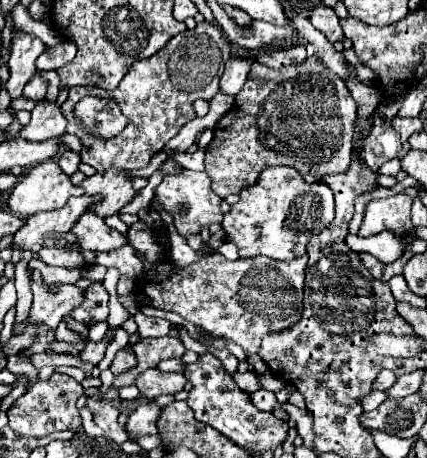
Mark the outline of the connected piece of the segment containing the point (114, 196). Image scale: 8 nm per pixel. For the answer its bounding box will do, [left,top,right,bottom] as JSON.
[82,169,136,219]

